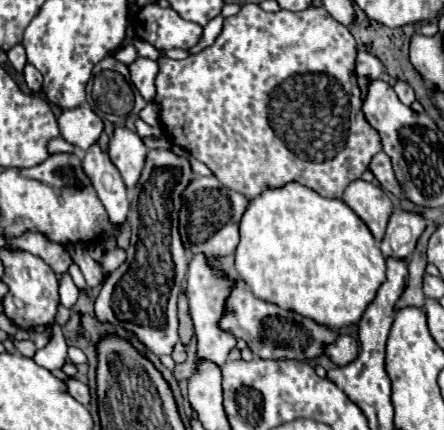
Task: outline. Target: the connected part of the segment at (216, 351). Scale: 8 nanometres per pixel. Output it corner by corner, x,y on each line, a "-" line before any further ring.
204,255
192,257
192,263
188,269
186,297
188,297
188,301
192,301
190,317
194,321
194,331
196,331
196,341
198,341
198,351
196,351
198,361
212,361
216,365
224,365
230,349
236,345
236,339
232,335
228,335
216,327
220,315
224,313
224,299
228,295
228,287
230,287
230,283
226,279
222,279
222,273
216,273
208,265

